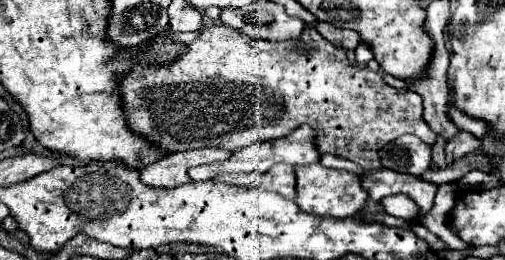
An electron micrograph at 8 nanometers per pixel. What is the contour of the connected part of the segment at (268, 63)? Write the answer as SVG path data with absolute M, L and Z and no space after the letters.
M205 26L201 36L187 46L187 54L169 66L135 66L121 80L121 98L125 116L139 136L149 138L167 154L195 150L205 146L241 150L253 142L275 140L299 128L303 122L319 132L319 152L335 154L357 162L365 170L381 170L379 150L403 134L413 134L427 144L435 144L435 134L423 120L421 96L411 90L399 90L373 72L359 68L347 58L347 50L331 44L313 28L313 46L287 46L267 40L253 40L229 26Z

